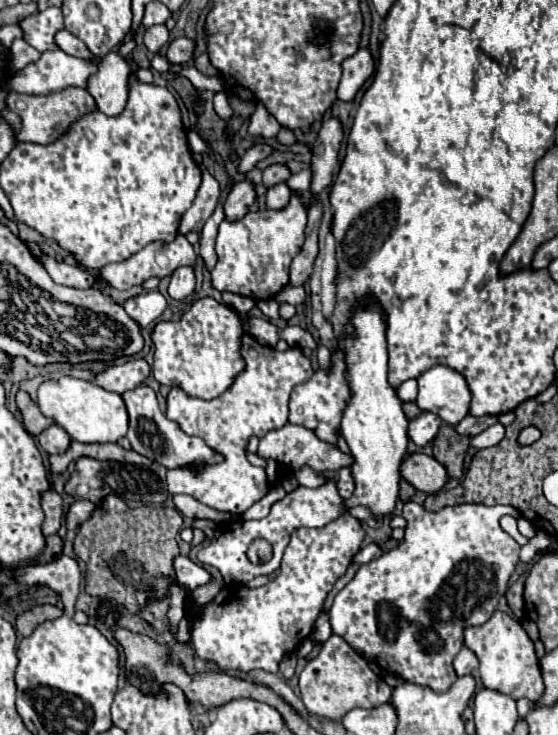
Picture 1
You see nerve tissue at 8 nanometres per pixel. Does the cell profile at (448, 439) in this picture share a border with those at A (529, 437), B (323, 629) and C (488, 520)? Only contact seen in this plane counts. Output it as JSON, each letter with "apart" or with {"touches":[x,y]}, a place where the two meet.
{"A":"apart","B":"apart","C":"apart"}

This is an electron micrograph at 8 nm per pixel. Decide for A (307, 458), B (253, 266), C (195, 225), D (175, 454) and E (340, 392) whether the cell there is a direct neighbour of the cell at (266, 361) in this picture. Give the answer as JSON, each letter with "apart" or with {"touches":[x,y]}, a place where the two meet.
{"A":{"touches":[274,429]},"B":"apart","C":"apart","D":{"touches":[204,440]},"E":{"touches":[290,393]}}

